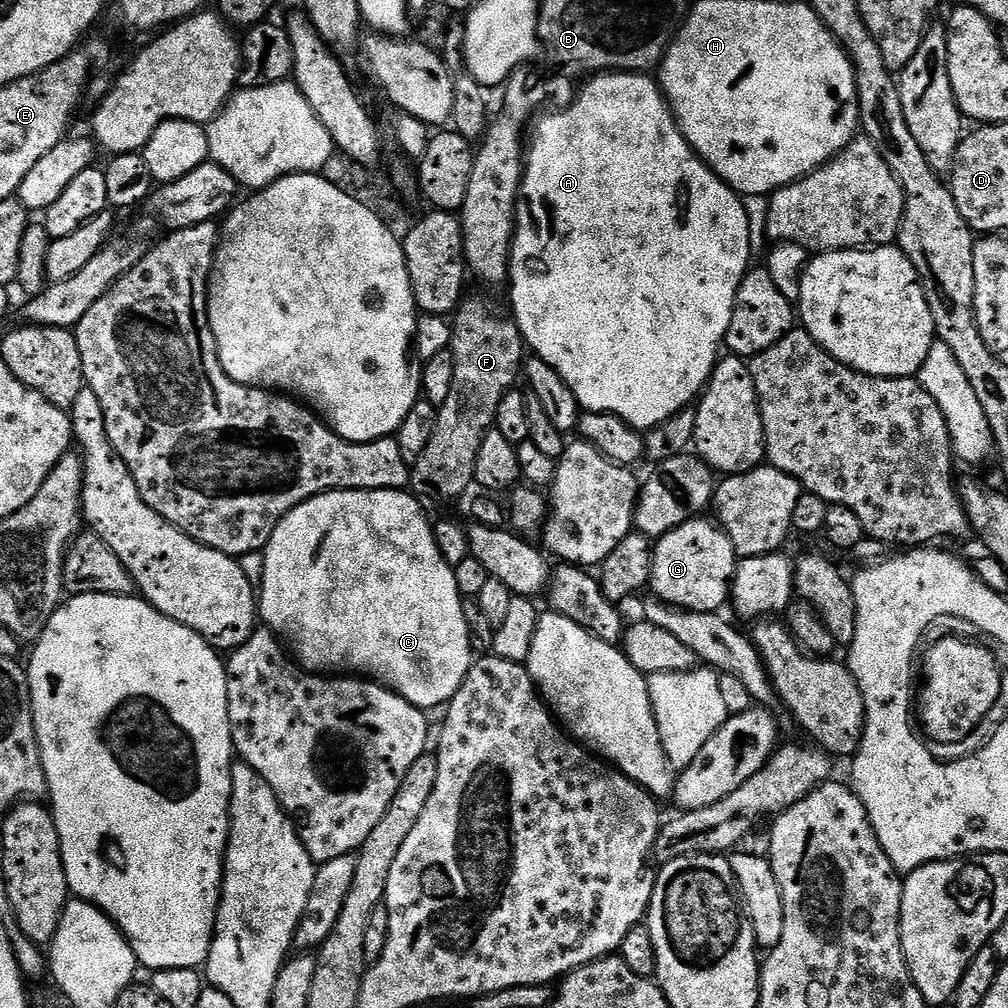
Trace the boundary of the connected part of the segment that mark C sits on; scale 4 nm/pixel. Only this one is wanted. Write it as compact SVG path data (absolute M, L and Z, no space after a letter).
M341 490L323 492L321 496L302 502L274 530L268 547L264 549L264 584L258 590L258 616L269 629L286 645L297 664L305 672L313 674L359 674L369 681L383 684L391 692L396 692L415 708L431 710L447 705L452 695L462 686L470 670L474 653L470 644L467 620L463 614L463 599L458 590L458 582L453 568L438 554L434 542L432 524L424 517L421 501L415 495L404 490L394 492L361 492L359 490Z

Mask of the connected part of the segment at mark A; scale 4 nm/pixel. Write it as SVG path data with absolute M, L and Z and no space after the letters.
M615 70L593 75L585 83L589 84L577 91L576 99L568 107L541 115L535 121L526 148L520 199L516 202L516 235L512 237L510 257L510 312L524 336L525 345L558 370L566 386L574 390L574 398L578 398L581 409L609 412L637 430L649 430L666 422L672 415L687 409L703 393L721 355L726 330L730 330L734 298L745 272L749 271L748 259L752 256L752 224L744 209L745 201L719 180L686 142L659 83L650 77Z

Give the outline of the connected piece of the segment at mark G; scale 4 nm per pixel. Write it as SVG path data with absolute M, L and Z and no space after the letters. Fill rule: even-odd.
M693 518L682 526L670 530L665 536L655 541L652 553L654 566L652 567L652 583L650 592L663 604L670 604L674 608L684 608L688 612L720 612L729 603L732 594L732 579L736 573L738 557L730 538L721 530L720 525L711 519Z

